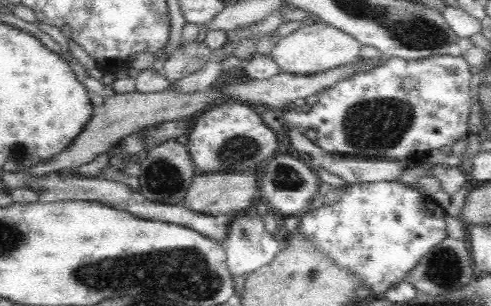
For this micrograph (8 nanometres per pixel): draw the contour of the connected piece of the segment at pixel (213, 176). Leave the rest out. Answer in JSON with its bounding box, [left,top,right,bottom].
[182,171,258,215]

